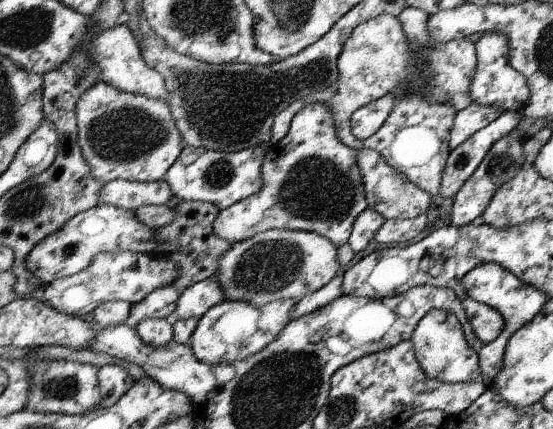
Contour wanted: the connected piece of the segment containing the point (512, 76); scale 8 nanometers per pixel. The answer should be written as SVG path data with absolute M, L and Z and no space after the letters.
M483 33L476 38L478 71L471 84L472 98L477 105L491 105L502 112L520 111L530 103L529 79L516 70L510 61L512 42L507 33Z

